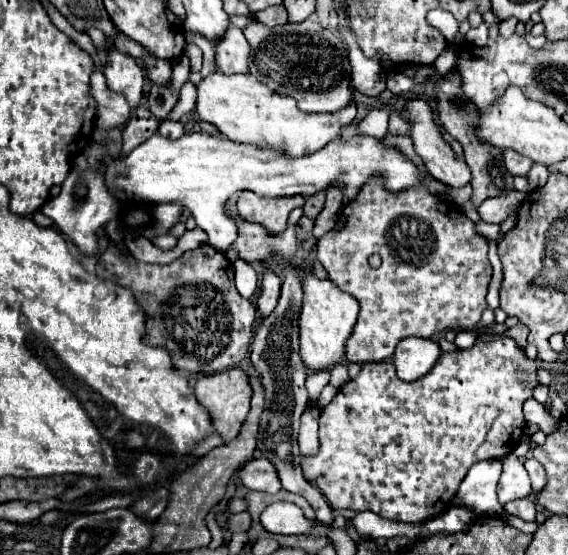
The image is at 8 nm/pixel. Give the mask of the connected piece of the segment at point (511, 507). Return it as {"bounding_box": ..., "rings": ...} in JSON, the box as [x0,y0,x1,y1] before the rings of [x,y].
{"bounding_box":[504,498,536,522],"rings":[[[520,498],[520,500],[512,500],[504,506],[506,514],[512,514],[512,516],[518,516],[526,522],[534,522],[536,518],[536,502],[532,498]]]}

